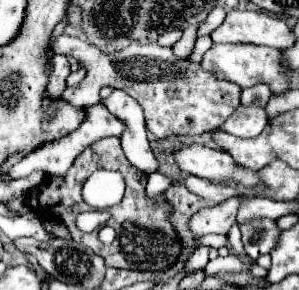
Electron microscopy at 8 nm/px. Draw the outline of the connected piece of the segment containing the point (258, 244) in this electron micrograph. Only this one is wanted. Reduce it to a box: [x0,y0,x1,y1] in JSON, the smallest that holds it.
[241,219,279,259]

